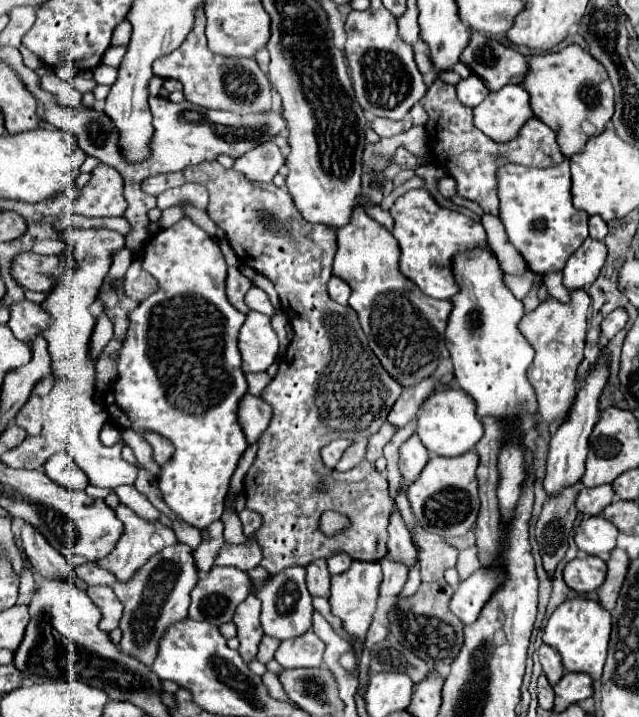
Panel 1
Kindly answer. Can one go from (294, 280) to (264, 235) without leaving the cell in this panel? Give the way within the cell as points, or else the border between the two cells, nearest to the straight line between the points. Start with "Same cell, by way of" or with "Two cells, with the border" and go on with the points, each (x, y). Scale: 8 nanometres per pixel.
Same cell, by way of (291, 281), (285, 265), (289, 247)

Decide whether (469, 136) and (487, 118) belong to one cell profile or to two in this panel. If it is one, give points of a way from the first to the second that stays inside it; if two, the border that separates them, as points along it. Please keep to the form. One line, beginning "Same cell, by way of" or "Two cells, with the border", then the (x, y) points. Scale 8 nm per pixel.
Two cells, with the border (472, 108), (474, 124), (477, 126), (477, 129), (496, 142), (514, 139), (514, 136), (518, 135), (521, 127), (534, 116)

